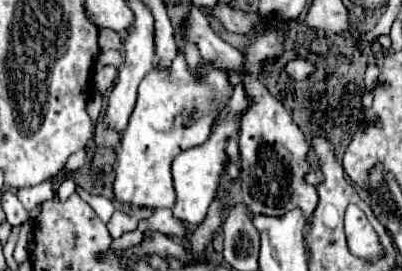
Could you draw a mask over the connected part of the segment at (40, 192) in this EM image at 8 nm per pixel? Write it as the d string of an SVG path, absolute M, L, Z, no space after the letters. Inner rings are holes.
M46 181L46 183L40 183L36 187L22 187L16 191L16 195L26 209L34 209L38 203L50 199L54 195L54 189L56 189L54 183Z

